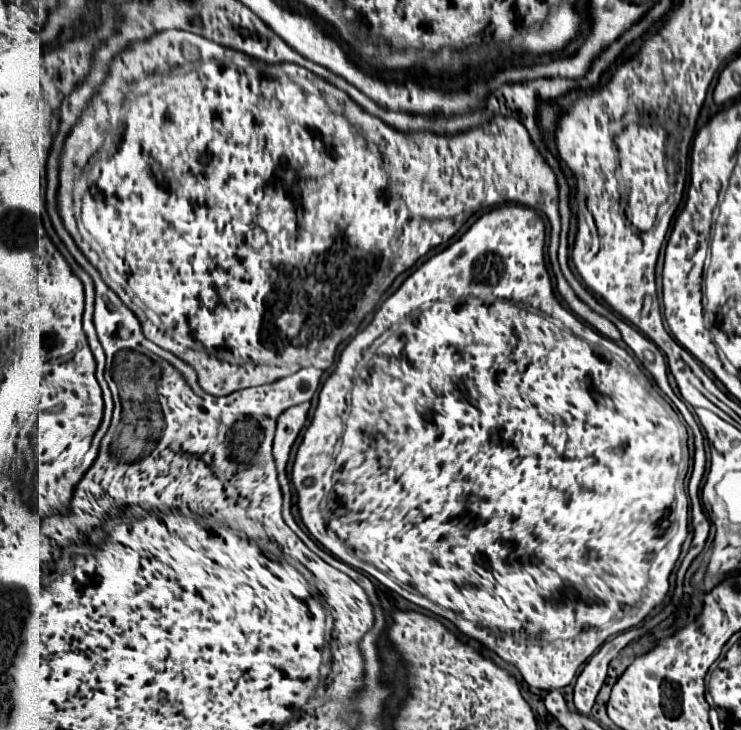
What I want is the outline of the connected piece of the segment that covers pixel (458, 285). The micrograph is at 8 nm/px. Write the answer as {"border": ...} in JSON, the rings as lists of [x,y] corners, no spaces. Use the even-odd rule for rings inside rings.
{"border":[[[501,205],[501,207],[495,207],[489,213],[481,215],[455,243],[451,243],[447,249],[443,249],[441,253],[437,253],[431,259],[427,259],[417,271],[413,271],[401,283],[401,287],[395,293],[389,295],[383,301],[381,301],[381,296],[374,311],[371,311],[374,312],[372,321],[364,329],[360,330],[351,339],[351,343],[343,349],[335,371],[323,383],[313,421],[311,421],[311,425],[307,427],[307,431],[303,435],[303,443],[299,445],[299,451],[297,451],[290,476],[292,486],[295,487],[295,491],[299,495],[299,503],[297,505],[299,505],[299,513],[301,513],[303,525],[309,529],[313,539],[319,541],[331,555],[335,555],[337,559],[345,561],[347,565],[351,565],[351,567],[355,567],[359,571],[369,573],[371,577],[381,581],[387,589],[399,593],[407,601],[415,603],[415,605],[419,605],[419,607],[423,607],[423,609],[427,609],[427,611],[431,611],[431,613],[435,613],[439,617],[447,617],[451,623],[457,625],[457,629],[461,633],[465,633],[471,639],[477,639],[487,649],[495,651],[503,661],[515,665],[519,669],[523,681],[529,687],[541,689],[541,691],[551,691],[551,689],[561,689],[565,685],[571,685],[577,679],[581,665],[611,635],[617,635],[617,633],[621,633],[625,629],[637,627],[663,601],[665,593],[669,591],[669,575],[671,575],[671,571],[673,571],[673,567],[675,567],[675,563],[679,559],[681,545],[683,545],[683,541],[687,537],[689,498],[684,486],[684,479],[688,471],[690,456],[687,446],[687,429],[680,413],[667,403],[659,391],[656,391],[651,379],[641,370],[641,366],[635,358],[624,348],[615,345],[611,339],[601,337],[596,330],[578,319],[570,310],[565,309],[557,301],[557,297],[553,295],[551,277],[549,277],[547,267],[545,267],[543,247],[545,247],[545,225],[543,225],[543,219],[537,215],[537,211],[531,209],[531,207],[525,207],[525,205]],[[333,491],[337,493],[337,507],[332,510],[331,506],[335,502],[336,496]],[[341,541],[345,541],[345,545],[349,545],[353,551],[347,549]]]}

